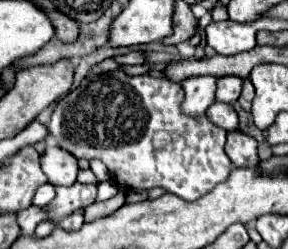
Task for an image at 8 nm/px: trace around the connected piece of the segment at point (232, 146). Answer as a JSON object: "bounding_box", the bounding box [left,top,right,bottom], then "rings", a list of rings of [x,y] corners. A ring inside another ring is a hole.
{"bounding_box":[225,130,257,166],"rings":[[[241,130],[227,132],[225,152],[235,166],[257,166],[257,140],[243,134]]]}

